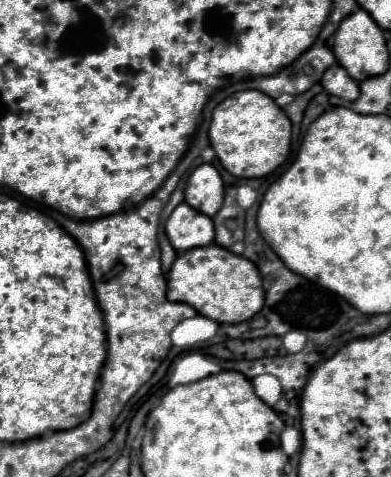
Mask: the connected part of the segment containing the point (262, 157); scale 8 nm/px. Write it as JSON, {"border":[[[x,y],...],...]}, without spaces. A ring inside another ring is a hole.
{"border":[[[255,89],[237,91],[215,107],[209,127],[209,141],[221,165],[231,175],[241,179],[265,177],[283,165],[289,155],[291,121],[269,95]]]}

